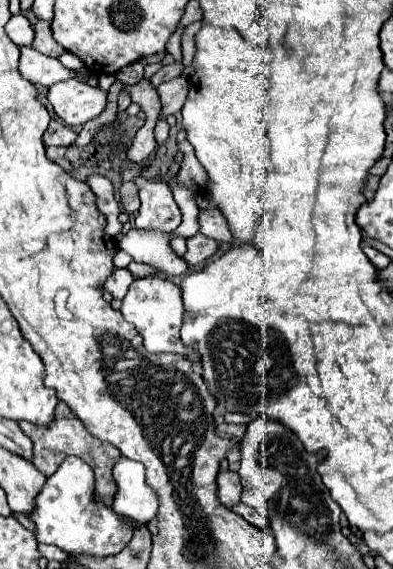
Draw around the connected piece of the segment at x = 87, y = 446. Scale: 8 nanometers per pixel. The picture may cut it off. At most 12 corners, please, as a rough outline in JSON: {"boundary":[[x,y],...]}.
{"boundary":[[65,402],[51,426],[19,422],[33,440],[32,463],[51,476],[75,454],[95,472],[111,506],[111,468],[121,452],[85,430]]}

